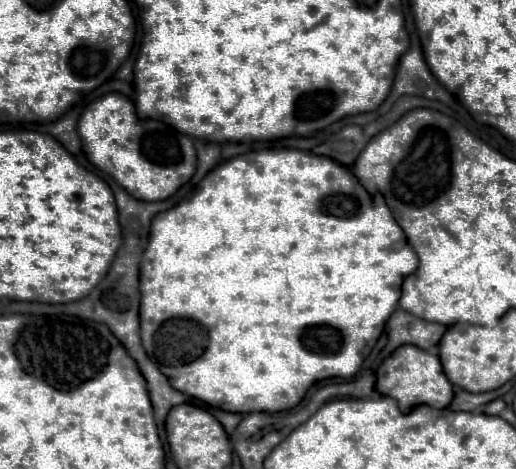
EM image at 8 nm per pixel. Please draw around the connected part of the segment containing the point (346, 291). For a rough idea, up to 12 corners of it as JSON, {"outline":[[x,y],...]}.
{"outline":[[336,160],[152,220],[140,336],[226,412],[352,378],[418,256]]}

